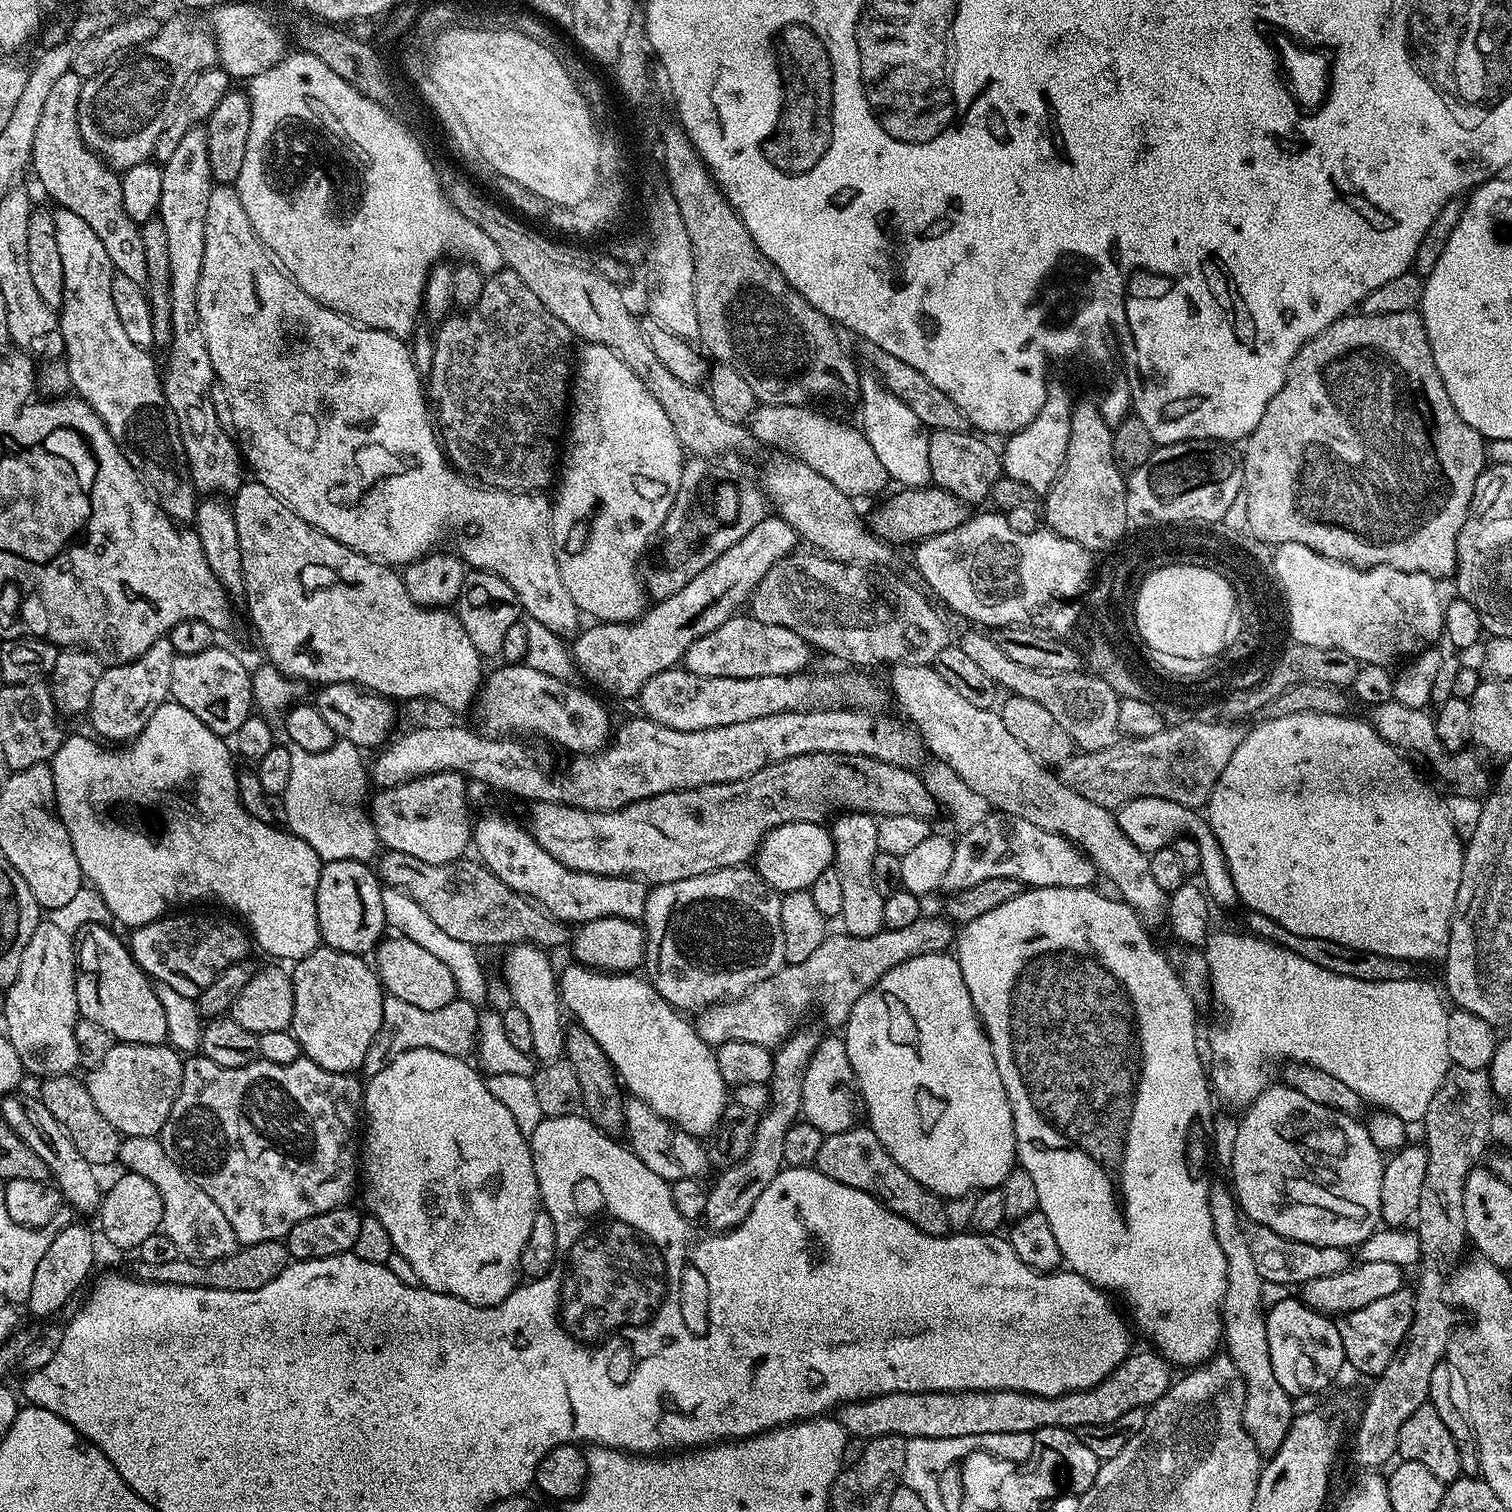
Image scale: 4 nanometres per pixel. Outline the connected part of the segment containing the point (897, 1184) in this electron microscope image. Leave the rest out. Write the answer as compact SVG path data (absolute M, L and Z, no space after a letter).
M857 1126L825 1136L814 1167L817 1172L826 1174L834 1182L842 1182L854 1190L870 1194L879 1204L906 1218L906 1222L918 1226L918 1230L931 1236L949 1235L945 1201L914 1178L910 1178L910 1174L906 1174L906 1170L902 1170L902 1166L898 1166L898 1162L890 1158L872 1128Z

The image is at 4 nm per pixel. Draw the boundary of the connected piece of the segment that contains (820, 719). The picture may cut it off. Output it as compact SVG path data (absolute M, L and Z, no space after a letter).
M832 708L829 712L820 712L824 710L801 710L799 712L779 712L773 716L766 718L754 718L750 722L738 722L734 726L718 726L710 730L670 730L666 726L656 724L653 720L647 718L639 718L640 720L628 720L624 725L617 727L614 732L614 739L603 750L595 754L580 754L575 757L576 760L572 764L572 773L569 776L556 776L552 777L542 765L536 764L536 760L519 744L519 739L516 738L485 738L479 731L471 732L468 728L416 728L413 732L408 733L406 736L398 739L392 747L385 747L380 757L376 762L371 763L370 766L370 780L377 789L393 788L399 784L405 784L410 780L417 780L420 776L429 776L435 772L462 772L465 777L471 778L473 781L485 780L492 788L501 788L504 792L513 792L516 796L521 796L522 799L528 800L527 802L535 802L538 800L549 800L555 804L565 804L571 808L585 808L586 810L594 810L595 812L613 812L619 808L625 808L627 804L633 804L639 800L645 800L651 796L661 796L667 792L684 792L688 788L701 788L707 784L728 784L731 780L741 780L750 774L754 774L758 770L762 770L768 764L777 764L783 760L789 760L795 756L802 754L810 754L811 752L838 752L845 758L855 758L857 756L869 756L875 760L882 762L890 762L894 766L902 766L903 768L915 769L916 763L920 760L920 750L922 752L922 744L915 735L907 736L900 728L895 728L892 724L882 724L875 722L875 720L867 716L864 712L854 712L850 708Z

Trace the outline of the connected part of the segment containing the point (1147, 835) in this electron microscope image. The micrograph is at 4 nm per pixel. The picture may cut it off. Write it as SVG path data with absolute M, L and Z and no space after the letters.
M1143 796L1132 799L1121 807L1116 814L1120 829L1136 846L1146 853L1157 852L1158 849L1166 848L1180 838L1181 835L1189 836L1198 843L1201 851L1202 866L1199 870L1205 893L1216 905L1228 906L1237 901L1234 882L1230 877L1228 863L1218 846L1217 836L1210 830L1207 819L1195 809L1182 806L1181 803L1171 802L1166 798L1154 798Z

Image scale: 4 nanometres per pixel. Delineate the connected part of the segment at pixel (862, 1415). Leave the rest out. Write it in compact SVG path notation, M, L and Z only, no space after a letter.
M1133 1351L1102 1382L1092 1388L1077 1392L1064 1392L1060 1396L1031 1395L1028 1392L998 1391L952 1391L908 1392L898 1391L886 1395L871 1396L864 1401L855 1401L854 1427L849 1435L867 1440L880 1436L960 1437L978 1434L1031 1432L1040 1429L1069 1428L1109 1424L1122 1414L1130 1414L1135 1408L1147 1409L1158 1398L1168 1393L1174 1383L1173 1365L1159 1352Z

